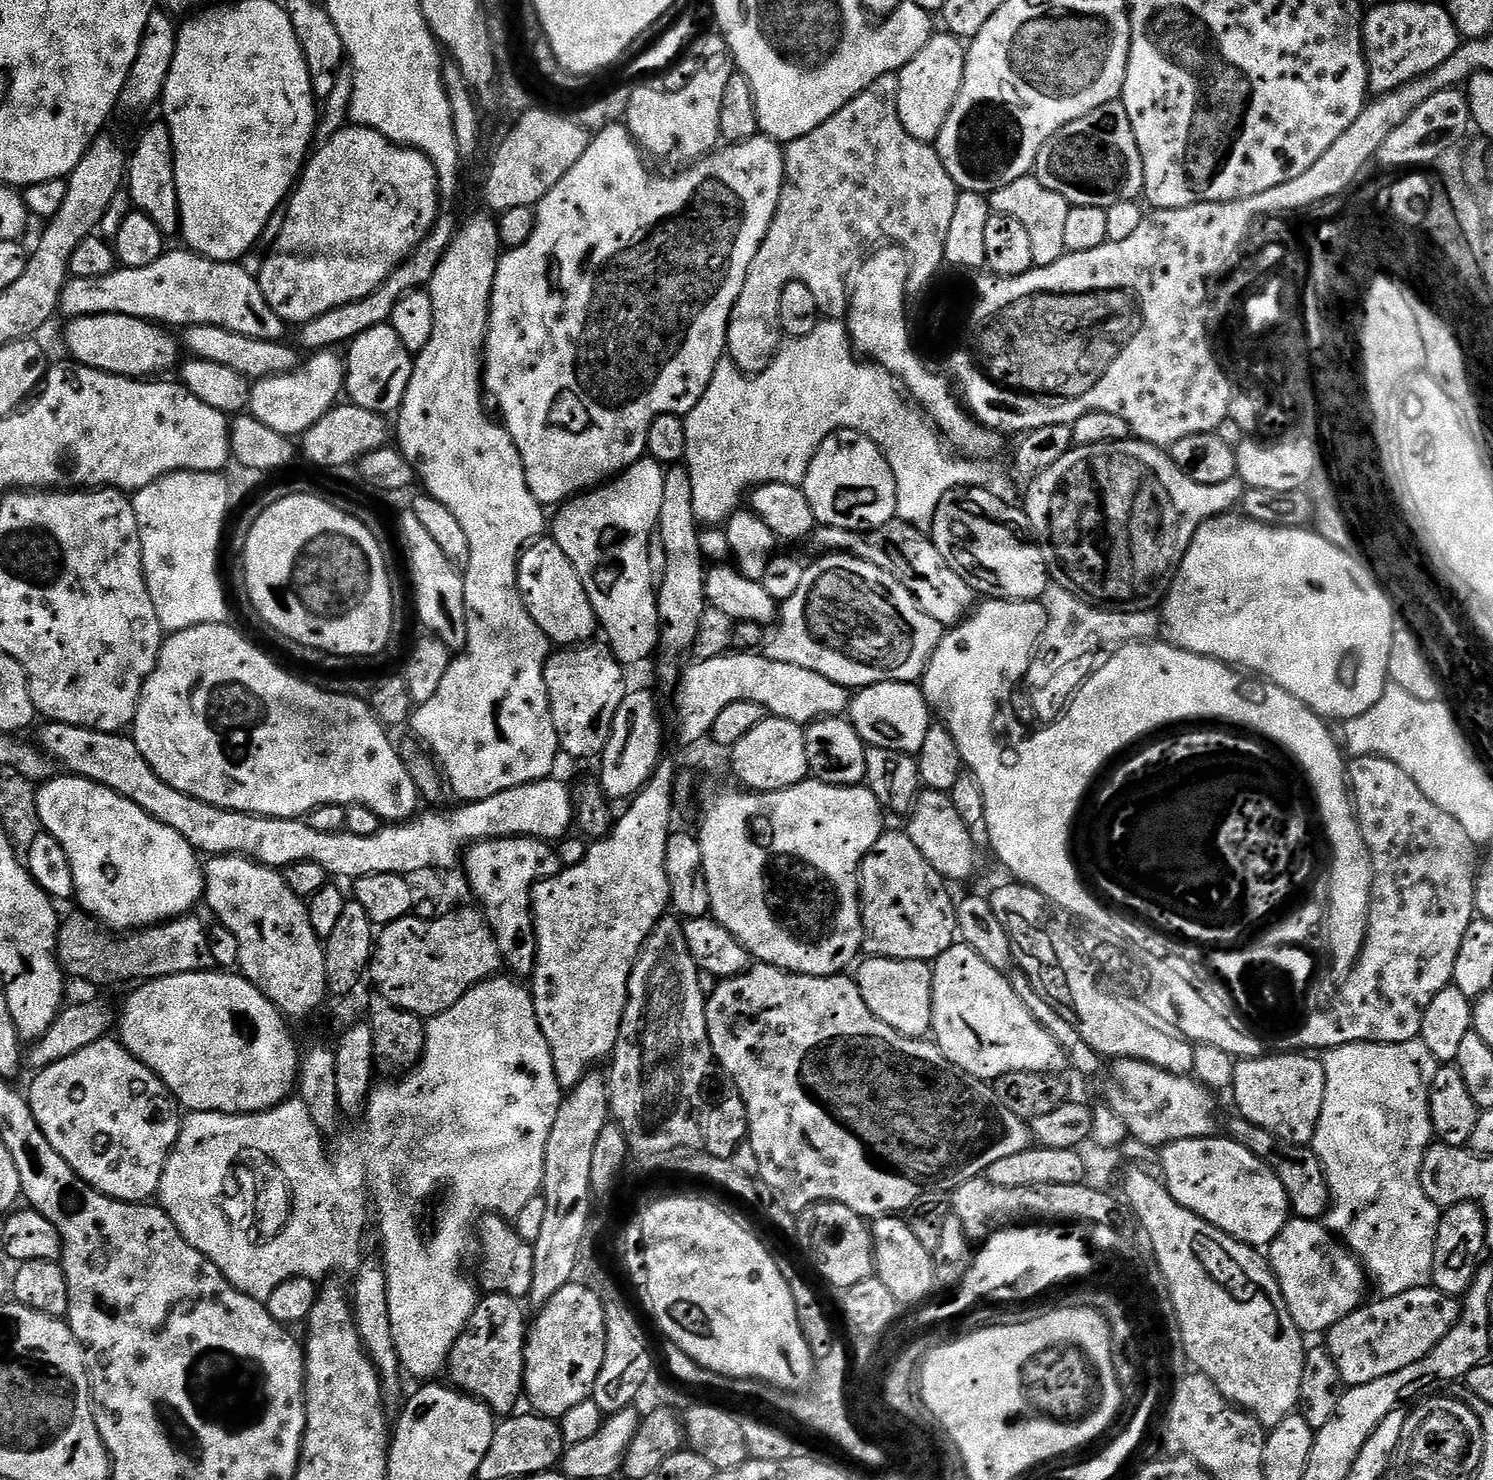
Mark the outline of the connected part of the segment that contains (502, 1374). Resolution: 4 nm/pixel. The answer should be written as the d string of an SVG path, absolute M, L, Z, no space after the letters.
M500 1292L485 1295L477 1303L476 1312L464 1327L458 1342L452 1347L446 1365L447 1375L452 1375L451 1383L461 1392L481 1400L492 1409L497 1417L507 1418L517 1411L524 1396L524 1344L528 1341L529 1321L524 1321L525 1305L515 1296L504 1296Z

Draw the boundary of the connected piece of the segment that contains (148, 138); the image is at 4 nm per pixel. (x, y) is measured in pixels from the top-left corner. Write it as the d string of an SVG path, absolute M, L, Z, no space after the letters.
M152 124L136 140L136 149L131 149L126 177L126 191L132 199L135 211L146 214L154 226L165 234L180 231L180 203L176 189L176 155L172 135L167 124Z

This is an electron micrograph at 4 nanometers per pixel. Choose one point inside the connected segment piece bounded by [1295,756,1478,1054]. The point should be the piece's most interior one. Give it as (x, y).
(1424, 868)

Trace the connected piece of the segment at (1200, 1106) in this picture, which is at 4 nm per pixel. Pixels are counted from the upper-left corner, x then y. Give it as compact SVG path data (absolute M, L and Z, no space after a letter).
M1112 1060L1112 1081L1108 1084L1107 1103L1113 1108L1128 1127L1129 1137L1148 1148L1163 1150L1167 1144L1179 1140L1193 1140L1203 1136L1217 1135L1216 1100L1213 1089L1201 1084L1192 1076L1170 1074L1145 1060Z

